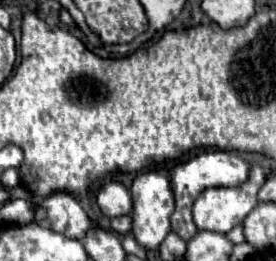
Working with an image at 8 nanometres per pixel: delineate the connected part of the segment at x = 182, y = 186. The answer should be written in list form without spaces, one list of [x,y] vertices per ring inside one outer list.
[[[204,151],[196,157],[192,157],[186,163],[178,163],[174,169],[170,169],[170,183],[172,183],[172,193],[174,193],[174,213],[170,215],[170,225],[176,235],[180,235],[184,241],[192,239],[198,233],[198,227],[192,221],[192,203],[196,201],[198,193],[202,193],[206,187],[214,185],[240,185],[242,181],[248,179],[248,169],[250,165],[240,159],[238,155],[232,155],[228,151]]]

